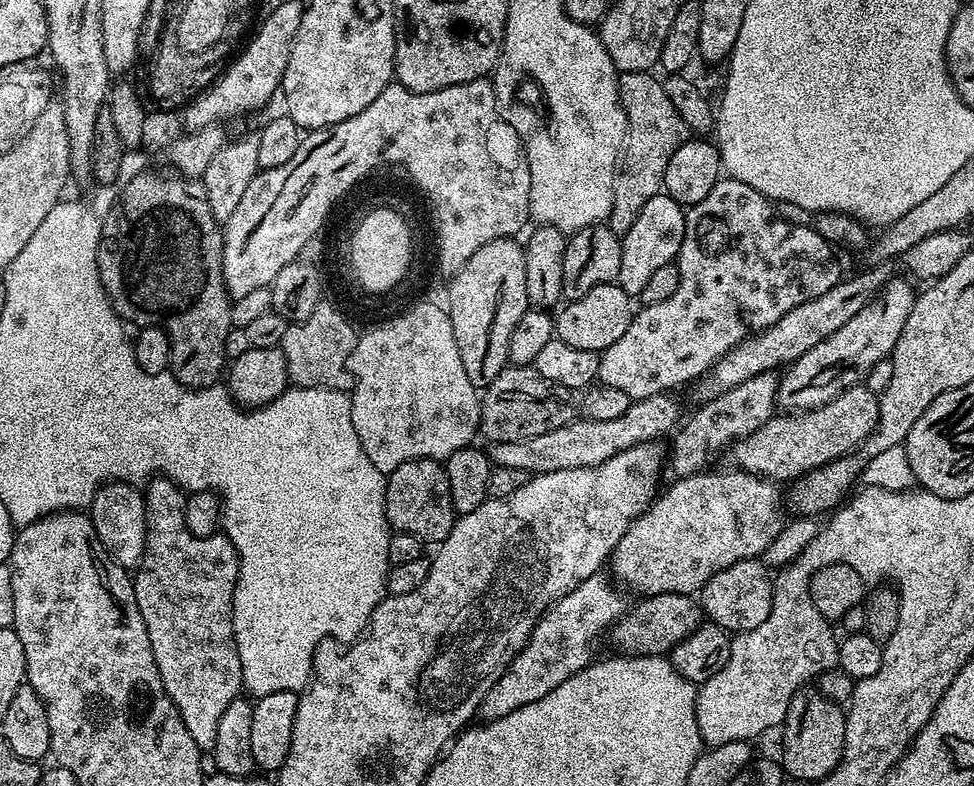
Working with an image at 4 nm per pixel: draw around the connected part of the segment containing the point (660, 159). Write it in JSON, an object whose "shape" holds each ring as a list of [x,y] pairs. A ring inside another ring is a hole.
{"shape":[[[621,72],[618,79],[620,105],[624,107],[628,123],[628,139],[622,149],[622,167],[614,186],[612,213],[608,215],[606,223],[613,232],[623,234],[634,226],[638,210],[642,210],[650,198],[661,195],[666,162],[670,162],[670,154],[674,154],[674,150],[689,139],[690,133],[682,118],[678,118],[670,98],[666,98],[663,83],[644,84],[646,76],[642,72]]]}

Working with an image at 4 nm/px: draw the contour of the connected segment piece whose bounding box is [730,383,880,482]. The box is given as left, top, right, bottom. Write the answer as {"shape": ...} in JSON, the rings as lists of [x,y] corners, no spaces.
{"shape":[[[863,383],[847,388],[826,406],[799,414],[776,414],[749,436],[732,443],[730,455],[737,469],[773,482],[791,482],[810,470],[826,466],[839,456],[859,449],[860,443],[876,429],[880,398]]]}

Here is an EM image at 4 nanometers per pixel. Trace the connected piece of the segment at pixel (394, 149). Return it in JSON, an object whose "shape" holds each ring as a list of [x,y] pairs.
{"shape":[[[485,78],[446,86],[442,90],[434,90],[433,92],[411,92],[402,87],[401,84],[393,82],[384,87],[382,94],[378,94],[378,98],[374,98],[374,102],[370,102],[370,106],[366,106],[366,110],[354,114],[354,118],[346,118],[342,122],[331,124],[325,128],[311,129],[301,139],[298,151],[294,153],[294,158],[290,158],[290,162],[286,162],[286,166],[266,168],[256,173],[256,176],[250,182],[250,186],[246,186],[246,194],[242,194],[238,207],[234,209],[234,214],[230,214],[230,218],[223,225],[224,262],[222,272],[229,297],[235,298],[242,294],[250,294],[250,290],[269,287],[272,279],[278,274],[278,270],[282,270],[282,266],[286,266],[291,260],[299,257],[302,246],[306,246],[309,238],[321,235],[322,229],[325,227],[321,217],[328,207],[329,201],[332,201],[332,198],[336,196],[336,193],[340,193],[341,189],[347,188],[348,184],[352,183],[352,180],[357,176],[360,176],[361,172],[365,172],[369,165],[376,164],[377,161],[404,160],[404,163],[408,164],[408,167],[415,173],[420,184],[423,184],[424,188],[427,188],[428,192],[431,193],[432,199],[436,202],[440,218],[441,251],[434,260],[443,261],[443,265],[446,266],[446,273],[451,274],[458,271],[473,254],[478,250],[482,250],[482,246],[486,246],[486,242],[519,237],[521,235],[519,232],[523,230],[524,223],[529,223],[530,220],[530,170],[528,169],[527,159],[522,158],[522,148],[517,137],[512,134],[500,136],[500,124],[502,125],[502,117],[496,106],[496,92],[492,89],[491,79]]]}

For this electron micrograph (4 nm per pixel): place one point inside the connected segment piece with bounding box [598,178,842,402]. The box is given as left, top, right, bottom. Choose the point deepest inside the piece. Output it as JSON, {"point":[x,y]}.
{"point":[742,266]}

